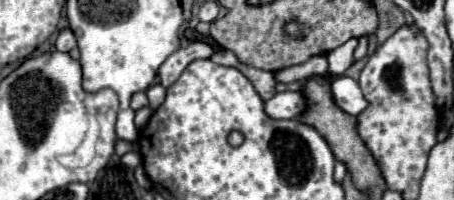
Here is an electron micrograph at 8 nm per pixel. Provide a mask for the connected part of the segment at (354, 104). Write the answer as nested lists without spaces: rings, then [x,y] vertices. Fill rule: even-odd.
[[[339,77],[331,81],[331,91],[335,97],[335,103],[349,115],[359,115],[369,105],[367,99],[361,95],[361,87],[351,77]]]

